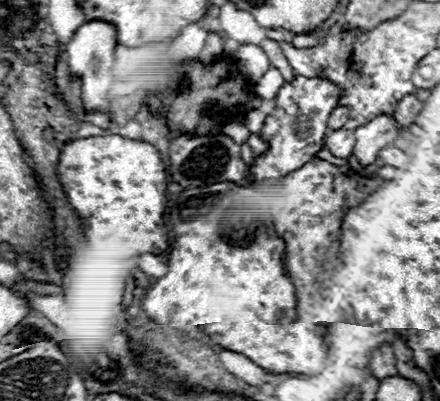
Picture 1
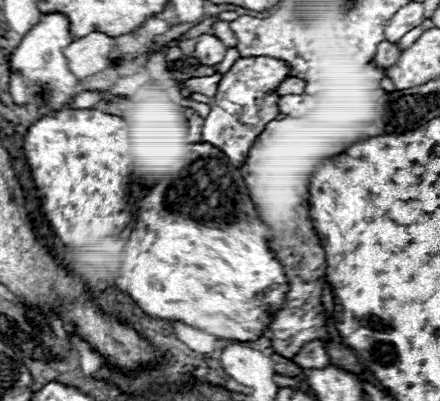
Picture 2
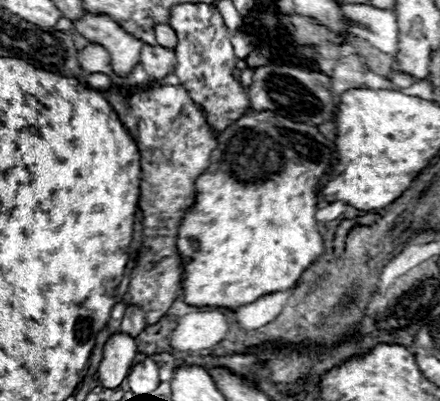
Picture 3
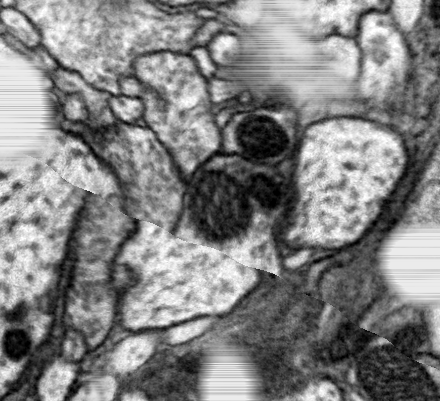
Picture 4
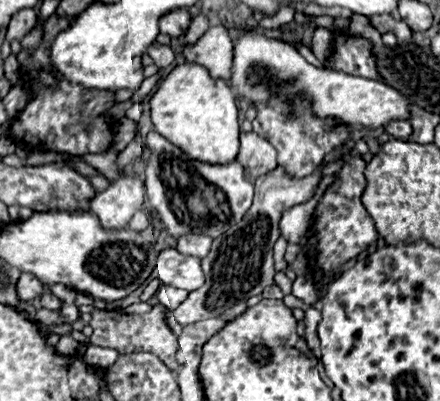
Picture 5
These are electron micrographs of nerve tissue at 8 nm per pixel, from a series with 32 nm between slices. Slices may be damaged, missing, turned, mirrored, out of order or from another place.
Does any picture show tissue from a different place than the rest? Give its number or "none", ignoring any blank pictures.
5

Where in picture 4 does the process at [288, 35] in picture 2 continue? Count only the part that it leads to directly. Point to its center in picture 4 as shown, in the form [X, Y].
[90, 33]

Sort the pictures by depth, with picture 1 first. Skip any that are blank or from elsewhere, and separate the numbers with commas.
1, 3, 4, 2

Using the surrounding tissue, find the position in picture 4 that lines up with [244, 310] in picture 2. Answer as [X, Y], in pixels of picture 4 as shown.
[141, 299]

